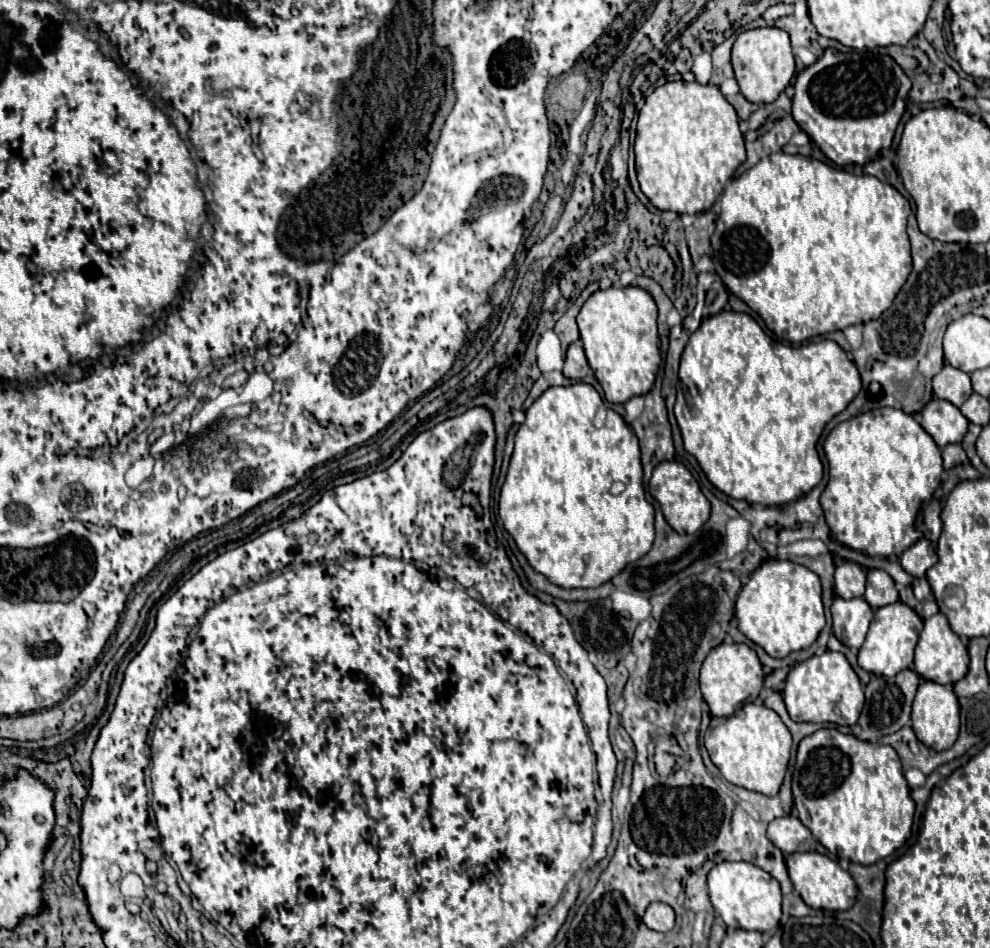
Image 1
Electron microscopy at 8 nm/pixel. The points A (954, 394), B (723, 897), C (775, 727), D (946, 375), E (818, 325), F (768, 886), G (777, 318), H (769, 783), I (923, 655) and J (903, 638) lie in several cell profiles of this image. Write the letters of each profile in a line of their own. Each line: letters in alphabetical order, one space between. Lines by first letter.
A D
B F
C H
E G
I
J

